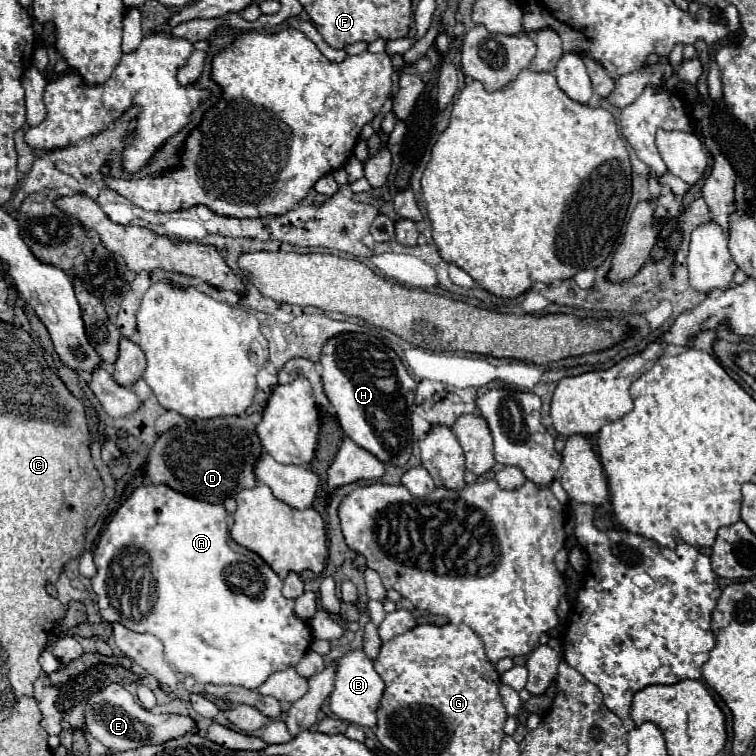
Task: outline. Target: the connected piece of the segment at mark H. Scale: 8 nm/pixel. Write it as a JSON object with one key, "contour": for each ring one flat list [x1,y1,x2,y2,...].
{"contour":[[340,333,324,343,320,363,324,393,336,409,342,431,382,463,404,467,412,453,410,407,414,403,416,381,400,357,374,335]]}

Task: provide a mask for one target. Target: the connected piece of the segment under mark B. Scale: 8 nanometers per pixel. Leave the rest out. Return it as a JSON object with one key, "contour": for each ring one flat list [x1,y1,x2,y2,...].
{"contour":[[362,649,350,651,336,665,336,683,334,683,334,691,330,693,330,711,342,721,348,721,352,725,374,727,376,707,378,701,382,699,382,691,384,691,384,681,374,671,372,661,366,657,366,653]]}

